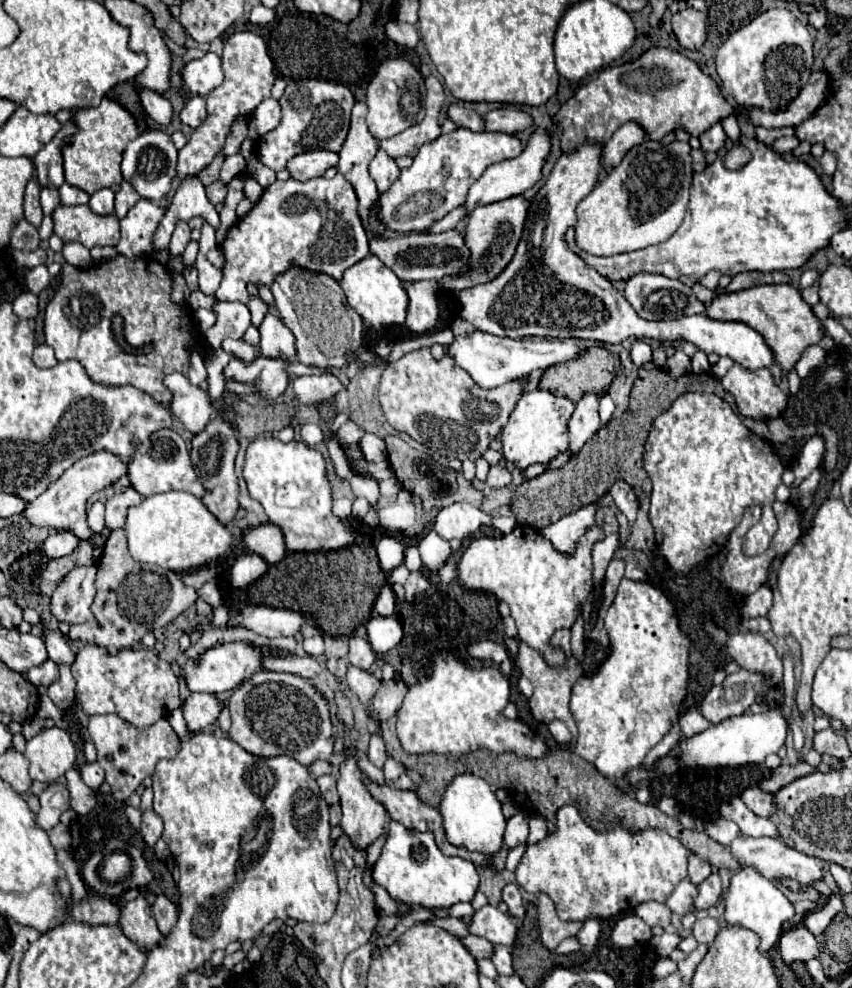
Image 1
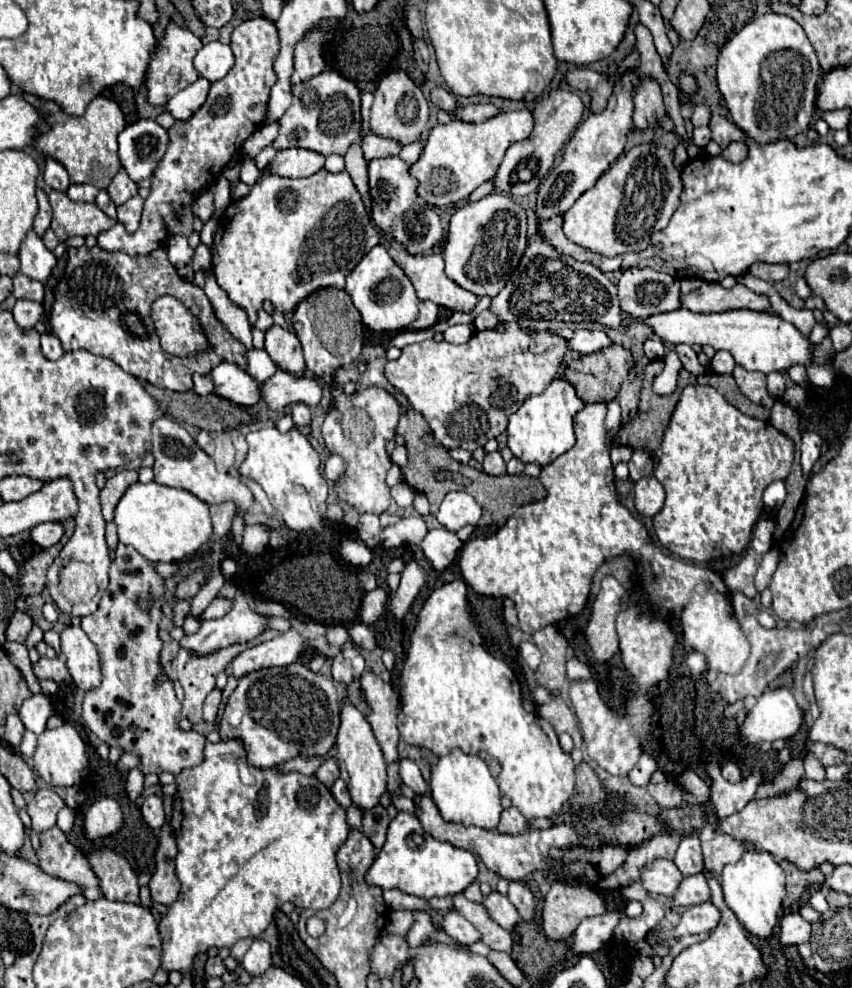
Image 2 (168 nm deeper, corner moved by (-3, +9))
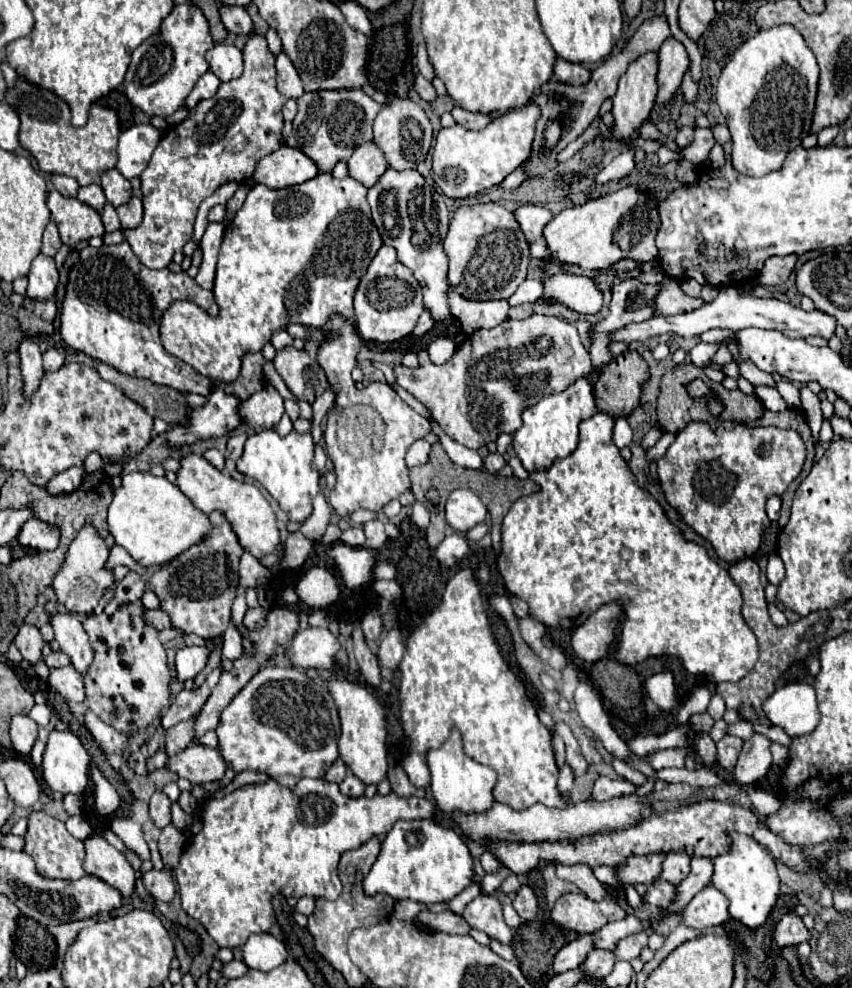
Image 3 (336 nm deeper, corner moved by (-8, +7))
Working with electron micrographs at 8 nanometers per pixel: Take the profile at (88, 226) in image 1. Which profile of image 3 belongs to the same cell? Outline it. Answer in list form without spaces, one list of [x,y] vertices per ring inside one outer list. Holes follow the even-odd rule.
[[[52,190],[46,204],[66,246],[74,248],[82,240],[104,236],[100,214],[94,212],[94,208],[90,208],[88,204],[82,204],[78,198],[64,198],[56,190]]]

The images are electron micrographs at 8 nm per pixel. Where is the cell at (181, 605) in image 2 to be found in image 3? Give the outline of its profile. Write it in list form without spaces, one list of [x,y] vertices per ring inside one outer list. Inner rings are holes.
[[[146,610],[142,618],[144,618],[146,624],[154,626],[158,632],[170,624],[170,620],[166,620],[166,614],[162,610]]]

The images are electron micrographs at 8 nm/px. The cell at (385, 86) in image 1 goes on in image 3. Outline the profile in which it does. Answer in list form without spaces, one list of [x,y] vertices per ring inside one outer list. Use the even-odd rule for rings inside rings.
[[[396,98],[388,106],[384,106],[376,120],[374,120],[374,140],[372,140],[384,154],[388,168],[398,172],[416,168],[420,162],[426,160],[432,142],[432,126],[426,112],[408,98]]]

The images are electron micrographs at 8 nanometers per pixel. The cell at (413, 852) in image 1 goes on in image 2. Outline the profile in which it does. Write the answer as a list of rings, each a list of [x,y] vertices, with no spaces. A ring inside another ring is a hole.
[[[399,812],[387,832],[387,840],[371,864],[365,880],[371,886],[379,888],[397,888],[407,894],[415,894],[419,898],[435,898],[435,896],[455,896],[465,892],[465,888],[477,878],[477,860],[469,850],[455,848],[449,842],[439,842],[431,834],[427,834],[415,814]]]

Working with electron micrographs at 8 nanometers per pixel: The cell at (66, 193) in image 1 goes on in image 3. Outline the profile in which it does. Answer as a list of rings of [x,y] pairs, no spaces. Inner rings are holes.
[[[90,184],[90,186],[80,188],[78,200],[88,204],[90,208],[94,208],[98,214],[102,214],[102,210],[106,206],[106,196],[104,196],[104,192],[102,192],[102,188],[98,184]]]

